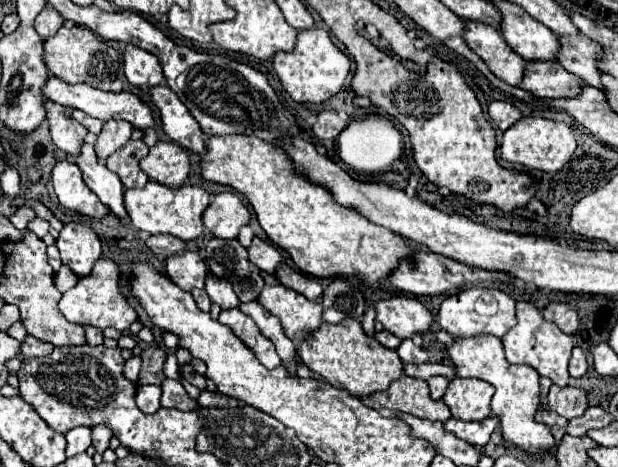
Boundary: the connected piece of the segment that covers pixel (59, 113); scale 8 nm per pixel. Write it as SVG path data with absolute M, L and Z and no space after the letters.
M44 101L46 107L46 119L50 123L50 135L58 149L62 149L68 155L78 155L84 135L88 133L78 121L72 117L72 109L62 107L54 101Z

